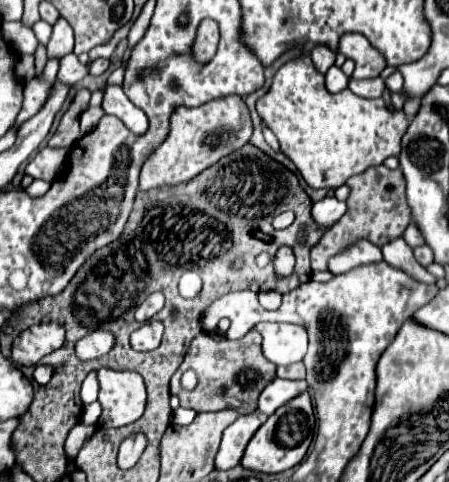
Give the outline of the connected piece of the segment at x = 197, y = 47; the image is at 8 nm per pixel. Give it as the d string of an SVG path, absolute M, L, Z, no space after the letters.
M204 19L198 25L196 39L192 43L192 59L206 65L214 57L216 47L218 47L218 23L212 19Z

